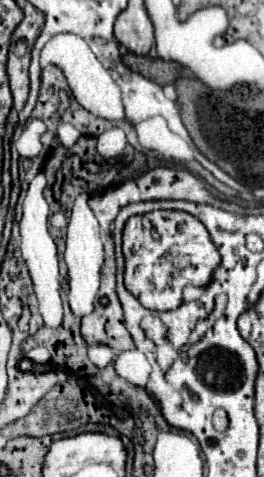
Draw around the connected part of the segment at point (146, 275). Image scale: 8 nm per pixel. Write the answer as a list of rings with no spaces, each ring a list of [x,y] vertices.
[[[155,210],[143,216],[131,216],[123,230],[123,254],[125,254],[125,286],[127,290],[149,310],[175,310],[183,304],[181,292],[187,284],[207,286],[213,270],[221,262],[217,246],[213,244],[207,228],[191,214],[183,210]]]

